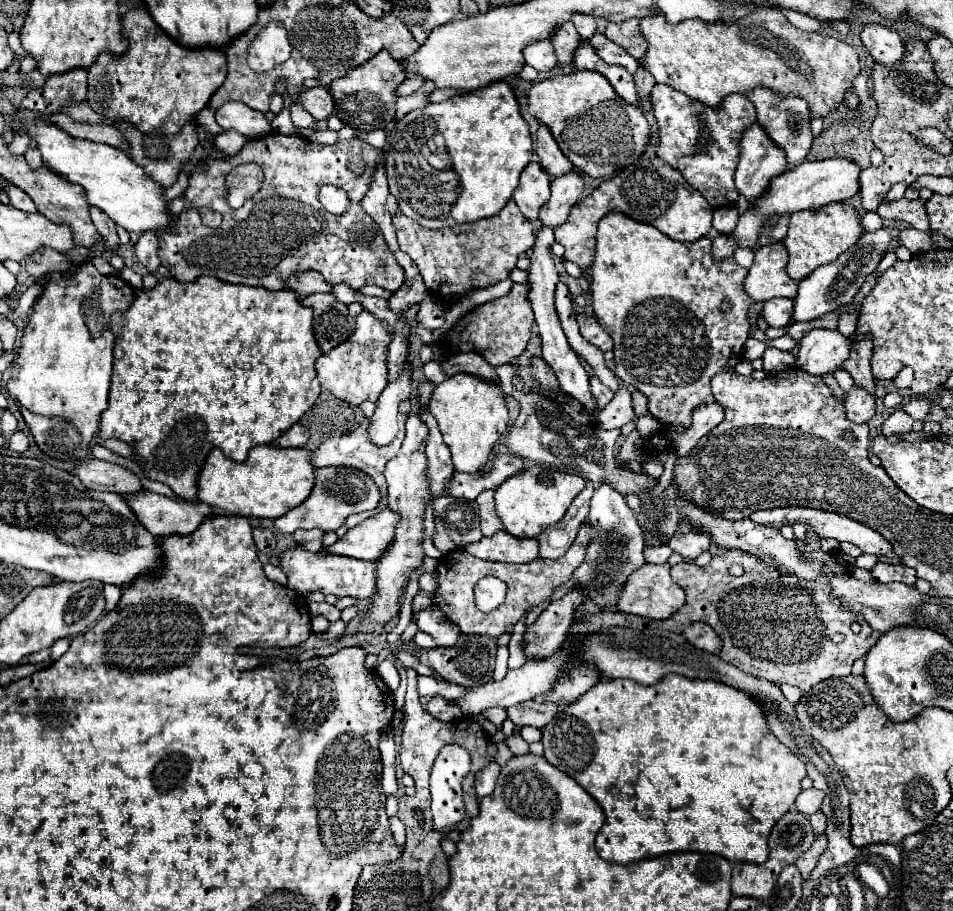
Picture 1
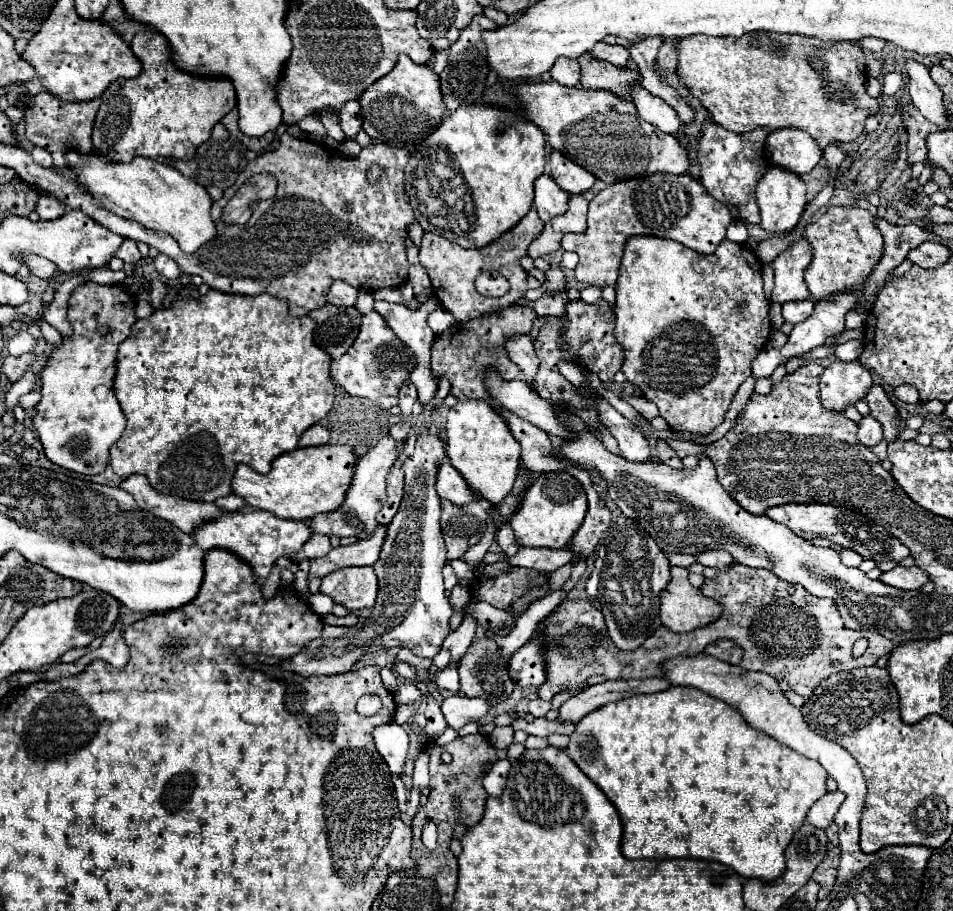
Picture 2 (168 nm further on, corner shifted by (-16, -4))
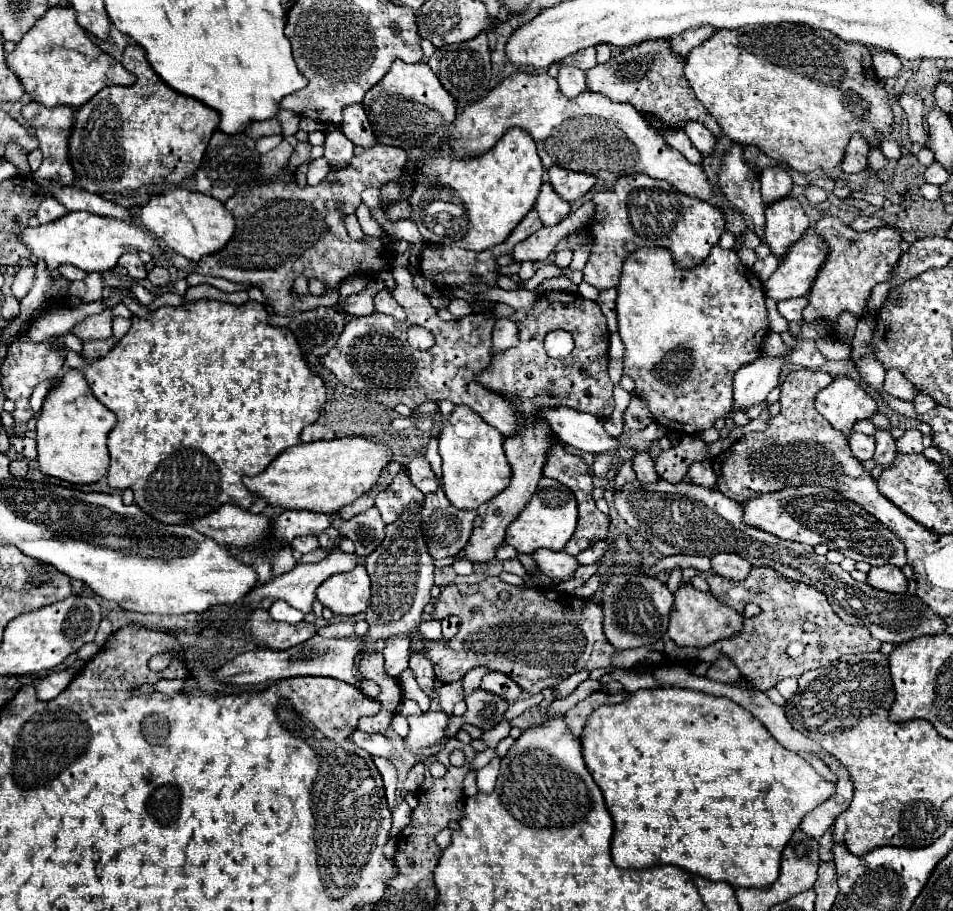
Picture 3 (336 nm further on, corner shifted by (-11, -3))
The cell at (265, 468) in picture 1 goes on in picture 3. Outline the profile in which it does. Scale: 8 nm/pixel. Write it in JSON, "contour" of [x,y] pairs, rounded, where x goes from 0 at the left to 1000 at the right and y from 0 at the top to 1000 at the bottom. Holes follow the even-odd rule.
{"contour":[[[360,480],[349,484],[314,486],[299,493],[276,519],[255,526],[263,541],[297,559],[322,559],[354,563],[377,543],[389,539],[400,517],[412,506],[412,493],[381,480]]]}

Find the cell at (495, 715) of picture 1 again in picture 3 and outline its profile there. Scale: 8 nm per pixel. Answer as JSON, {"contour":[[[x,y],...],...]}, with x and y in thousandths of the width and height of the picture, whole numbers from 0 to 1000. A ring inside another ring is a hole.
{"contour":[[[624,759],[620,761],[616,767],[608,769],[603,776],[599,776],[593,785],[595,789],[595,796],[597,800],[601,802],[601,807],[610,809],[612,807],[612,798],[614,798],[614,791],[616,787],[629,776],[629,774],[647,774],[647,772],[654,772],[656,767],[656,761],[635,761],[635,759]]]}

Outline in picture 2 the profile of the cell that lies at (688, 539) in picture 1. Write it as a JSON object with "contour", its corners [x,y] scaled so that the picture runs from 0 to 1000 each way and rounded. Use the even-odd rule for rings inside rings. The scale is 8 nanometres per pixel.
{"contour":[[[751,604],[751,606],[737,606],[737,608],[730,608],[730,615],[737,619],[737,621],[747,621],[747,623],[762,623],[766,621],[770,615],[768,610],[764,610],[764,606],[760,604]]]}

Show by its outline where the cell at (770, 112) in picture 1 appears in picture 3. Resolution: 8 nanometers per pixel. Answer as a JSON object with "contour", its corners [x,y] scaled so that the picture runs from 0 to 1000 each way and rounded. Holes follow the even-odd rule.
{"contour":[[[822,183],[803,186],[799,192],[799,216],[801,225],[809,225],[817,218],[824,218],[830,210],[830,194],[828,188]]]}

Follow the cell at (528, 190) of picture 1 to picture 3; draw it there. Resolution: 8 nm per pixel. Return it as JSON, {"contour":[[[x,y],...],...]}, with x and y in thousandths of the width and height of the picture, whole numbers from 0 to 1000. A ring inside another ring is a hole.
{"contour":[[[570,201],[568,203],[568,212],[566,212],[566,218],[563,218],[563,225],[561,229],[566,232],[566,238],[570,243],[570,247],[584,247],[587,243],[591,243],[599,227],[595,221],[591,221],[578,205],[578,201]]]}

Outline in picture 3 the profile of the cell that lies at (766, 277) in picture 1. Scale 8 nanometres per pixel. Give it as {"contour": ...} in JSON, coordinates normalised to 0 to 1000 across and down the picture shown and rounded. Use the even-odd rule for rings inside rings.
{"contour":[[[843,256],[843,260],[826,276],[815,297],[805,308],[801,308],[803,324],[813,330],[847,326],[868,280],[868,267],[859,262],[857,256]]]}

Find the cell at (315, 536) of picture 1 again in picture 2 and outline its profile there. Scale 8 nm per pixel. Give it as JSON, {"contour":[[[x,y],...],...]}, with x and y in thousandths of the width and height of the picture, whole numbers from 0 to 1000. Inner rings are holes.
{"contour":[[[327,586],[325,593],[319,597],[317,606],[321,608],[321,613],[334,613],[346,606],[346,588],[342,586]]]}

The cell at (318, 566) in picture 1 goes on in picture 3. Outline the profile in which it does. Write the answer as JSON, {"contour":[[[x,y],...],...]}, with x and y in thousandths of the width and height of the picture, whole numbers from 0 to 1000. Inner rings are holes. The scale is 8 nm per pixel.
{"contour":[[[377,620],[370,627],[345,633],[343,640],[333,647],[333,658],[354,675],[375,675],[385,671],[389,662],[389,640],[383,622]]]}

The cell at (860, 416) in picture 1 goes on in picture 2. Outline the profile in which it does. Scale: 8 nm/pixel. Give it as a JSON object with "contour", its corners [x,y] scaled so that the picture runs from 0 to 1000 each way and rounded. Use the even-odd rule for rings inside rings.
{"contour":[[[905,457],[902,465],[900,465],[900,483],[907,487],[907,490],[919,490],[923,483],[925,483],[928,474],[925,474],[925,468],[919,459],[915,457]]]}

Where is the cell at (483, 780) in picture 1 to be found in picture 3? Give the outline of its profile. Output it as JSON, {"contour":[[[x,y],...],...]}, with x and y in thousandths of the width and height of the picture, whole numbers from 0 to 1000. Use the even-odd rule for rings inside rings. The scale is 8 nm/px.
{"contour":[[[524,831],[515,833],[507,844],[501,846],[501,864],[507,870],[515,870],[519,864],[519,855],[524,851]]]}

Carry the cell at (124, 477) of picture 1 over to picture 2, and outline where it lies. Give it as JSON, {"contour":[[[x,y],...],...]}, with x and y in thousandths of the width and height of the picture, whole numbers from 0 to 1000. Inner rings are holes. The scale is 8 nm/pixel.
{"contour":[[[139,520],[126,529],[126,536],[141,544],[143,553],[176,573],[187,577],[191,584],[201,584],[201,580],[210,571],[222,571],[233,564],[231,558],[218,551],[204,551],[193,549],[187,544],[170,542],[162,536],[157,536],[157,529],[151,520]]]}

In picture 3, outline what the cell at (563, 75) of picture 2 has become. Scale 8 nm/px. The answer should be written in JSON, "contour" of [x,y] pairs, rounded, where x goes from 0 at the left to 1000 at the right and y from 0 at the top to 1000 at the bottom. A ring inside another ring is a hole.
{"contour":[[[589,74],[587,76],[587,95],[589,95],[589,102],[593,106],[605,106],[608,102],[612,102],[616,98],[616,89],[614,89],[614,80],[605,74]]]}

